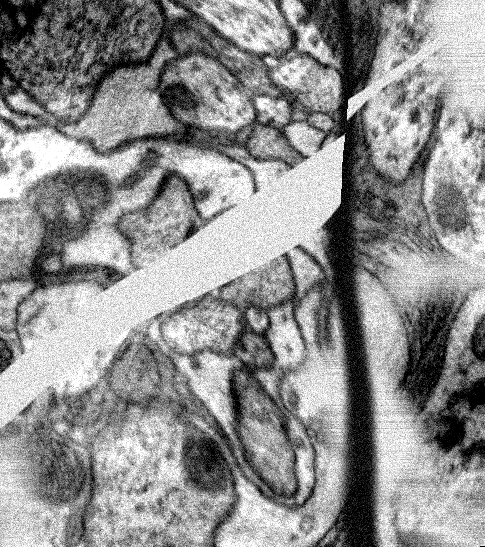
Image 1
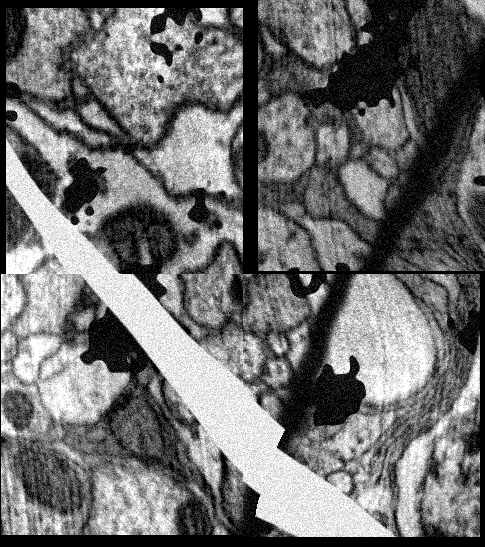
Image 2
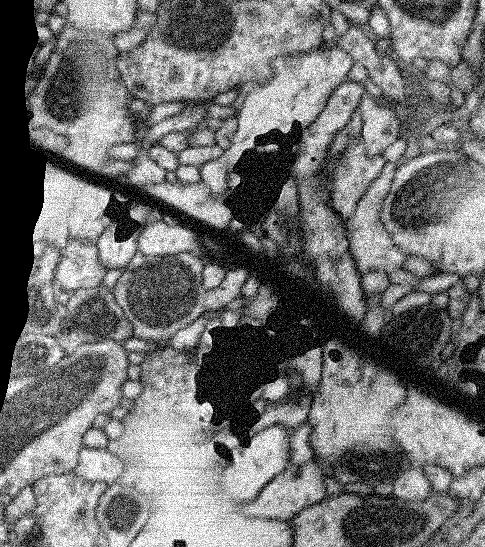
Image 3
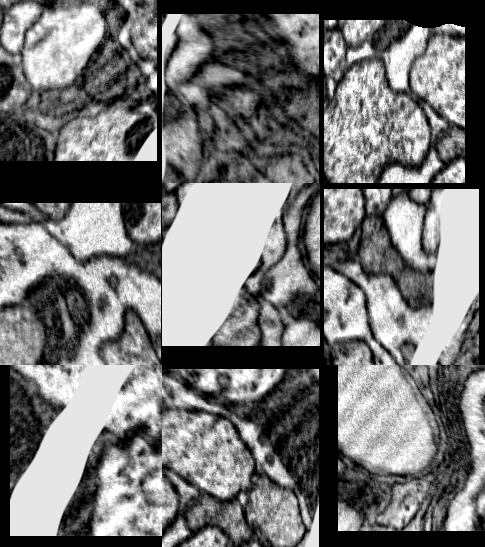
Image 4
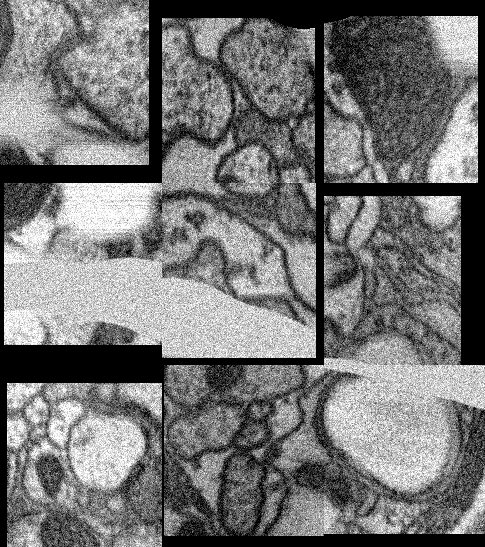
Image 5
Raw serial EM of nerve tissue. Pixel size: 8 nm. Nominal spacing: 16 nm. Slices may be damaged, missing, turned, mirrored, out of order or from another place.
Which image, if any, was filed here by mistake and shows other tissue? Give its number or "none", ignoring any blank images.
3

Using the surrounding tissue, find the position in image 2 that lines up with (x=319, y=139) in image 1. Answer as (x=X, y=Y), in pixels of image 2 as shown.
(x=381, y=191)

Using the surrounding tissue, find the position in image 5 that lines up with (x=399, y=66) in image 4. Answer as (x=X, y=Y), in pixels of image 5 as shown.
(x=210, y=36)

